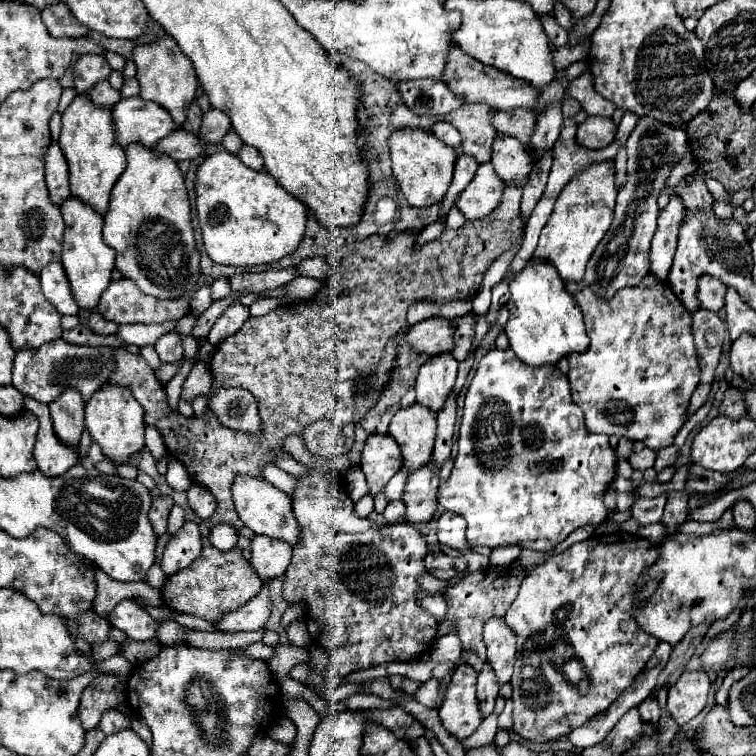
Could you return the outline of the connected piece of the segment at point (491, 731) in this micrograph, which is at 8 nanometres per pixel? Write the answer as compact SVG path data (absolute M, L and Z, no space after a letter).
M491 714L487 720L481 722L479 730L475 730L473 736L469 736L469 738L463 740L465 750L473 750L473 748L479 748L479 746L491 744L495 740L495 730L497 730L497 716Z

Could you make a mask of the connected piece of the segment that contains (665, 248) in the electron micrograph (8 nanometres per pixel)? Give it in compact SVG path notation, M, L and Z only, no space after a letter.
M673 196L667 208L659 212L657 230L655 230L655 236L651 242L651 254L649 254L649 260L651 260L649 274L653 274L657 282L667 280L675 250L677 250L677 234L685 218L685 212L687 210L683 206L683 200L677 196Z

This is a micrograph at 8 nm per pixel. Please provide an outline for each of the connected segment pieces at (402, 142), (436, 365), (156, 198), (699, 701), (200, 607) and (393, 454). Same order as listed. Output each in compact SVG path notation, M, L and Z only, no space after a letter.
M397 130L389 138L391 148L391 160L393 160L393 176L397 178L397 184L405 196L405 200L411 206L427 208L443 200L443 196L449 190L449 184L453 180L453 166L457 160L457 150L437 140L427 130Z
M451 354L433 356L427 364L419 368L417 376L417 404L427 406L431 412L439 412L445 406L445 400L453 392L457 378L459 362Z
M129 146L125 154L127 154L127 168L111 192L111 202L103 226L105 242L117 252L115 268L121 272L123 278L133 280L143 294L149 294L153 298L175 300L189 296L197 290L201 270L199 270L199 252L195 246L191 226L191 204L183 174L177 162L173 162L171 158L153 158L153 152L145 150L145 146Z
M685 670L669 688L667 714L677 722L677 726L687 724L705 708L709 686L711 682L705 670Z
M205 538L201 556L189 568L167 578L161 590L161 598L163 604L175 612L187 612L205 618L209 622L217 622L217 618L221 618L223 614L243 606L253 596L257 596L259 590L261 590L261 582L253 574L249 562L241 556L239 548L231 552L219 552Z
M373 434L367 438L363 448L361 470L367 476L369 494L377 496L385 484L395 476L401 468L401 450L397 450L397 442L393 438Z

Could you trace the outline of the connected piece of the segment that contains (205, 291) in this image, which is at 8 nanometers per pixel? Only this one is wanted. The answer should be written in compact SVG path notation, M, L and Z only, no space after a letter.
M201 286L193 298L191 298L191 314L197 318L201 316L207 308L211 306L211 288L209 286Z

